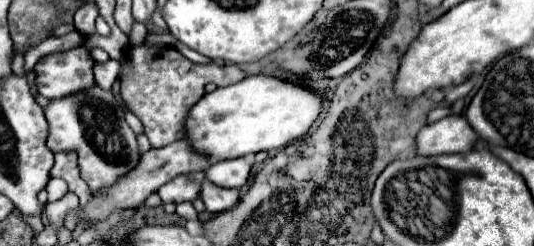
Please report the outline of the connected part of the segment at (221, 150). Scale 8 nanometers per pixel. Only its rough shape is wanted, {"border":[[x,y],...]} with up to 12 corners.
{"border":[[257,74],[205,94],[187,138],[213,160],[279,150],[321,94]]}

